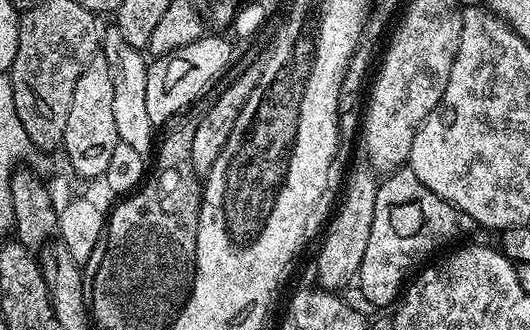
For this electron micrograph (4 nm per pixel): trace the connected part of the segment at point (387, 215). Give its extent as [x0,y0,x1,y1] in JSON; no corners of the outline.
[358,167,474,307]

